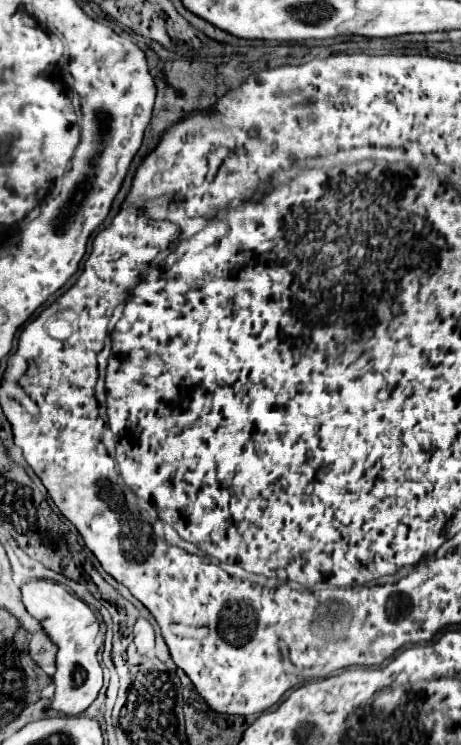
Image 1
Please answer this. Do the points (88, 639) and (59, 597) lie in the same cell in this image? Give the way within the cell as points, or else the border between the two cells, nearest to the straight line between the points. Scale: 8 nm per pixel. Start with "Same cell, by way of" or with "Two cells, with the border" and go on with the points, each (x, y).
Same cell, by way of (74, 616)

